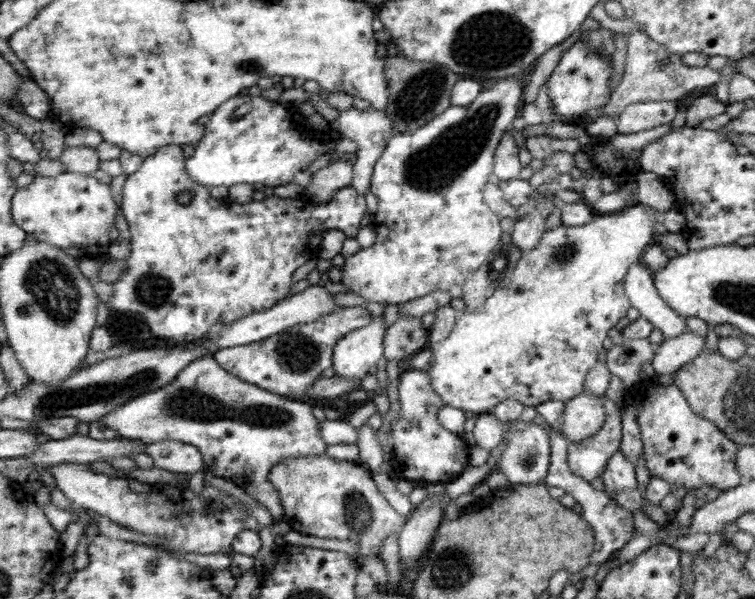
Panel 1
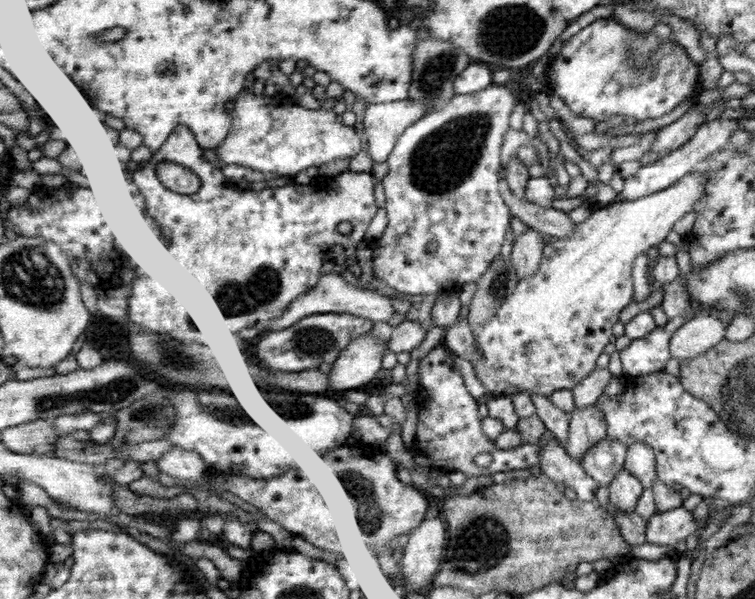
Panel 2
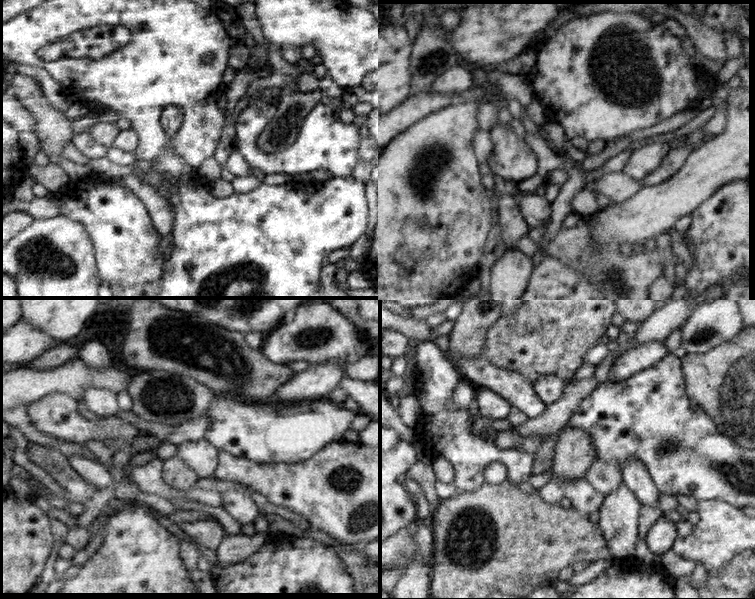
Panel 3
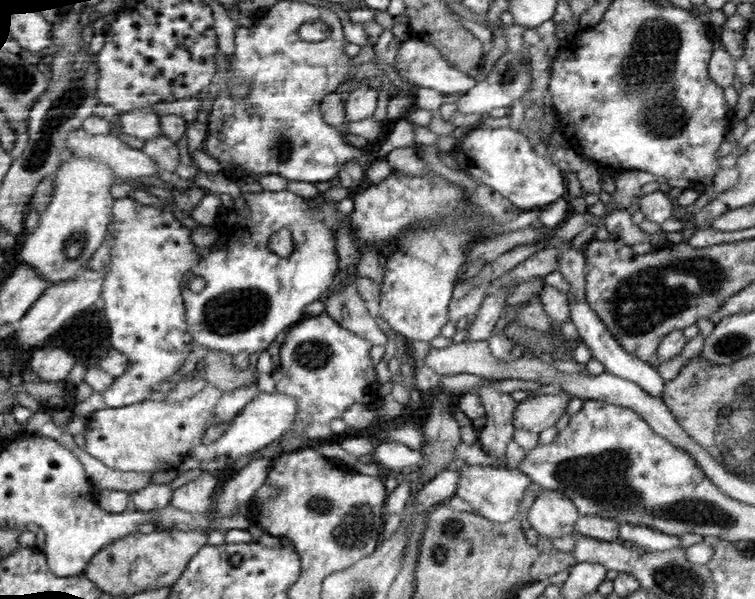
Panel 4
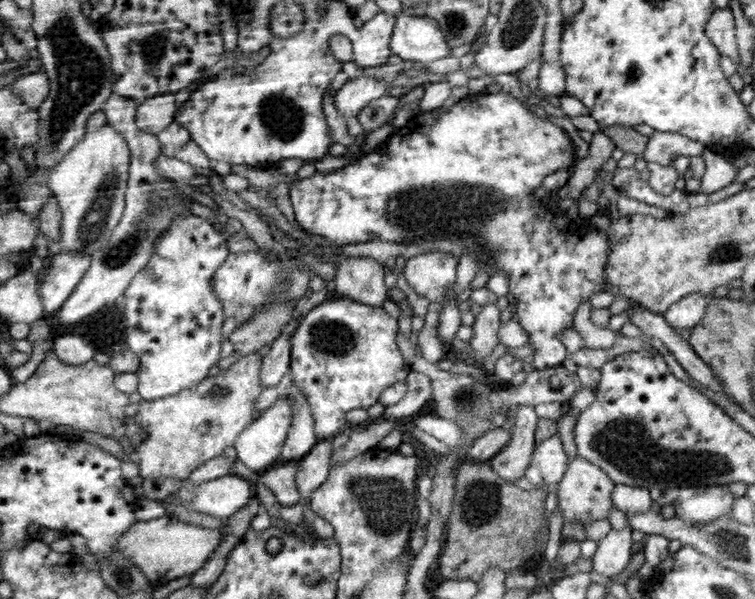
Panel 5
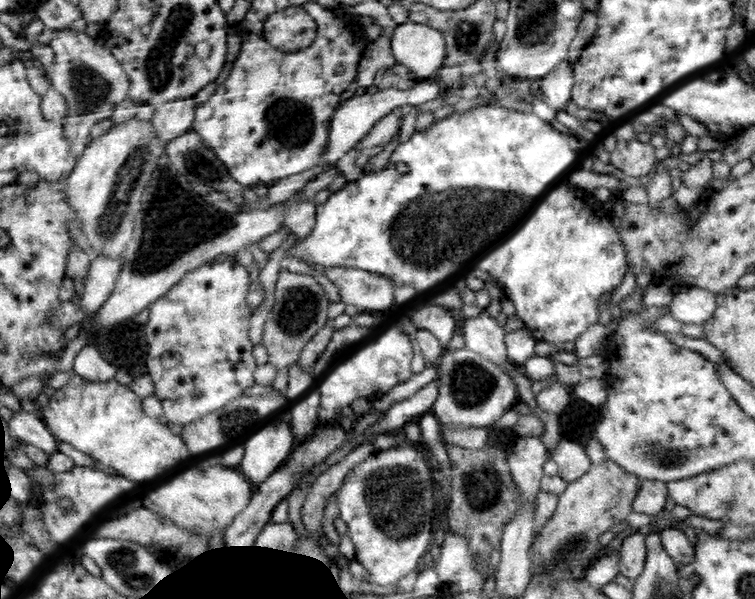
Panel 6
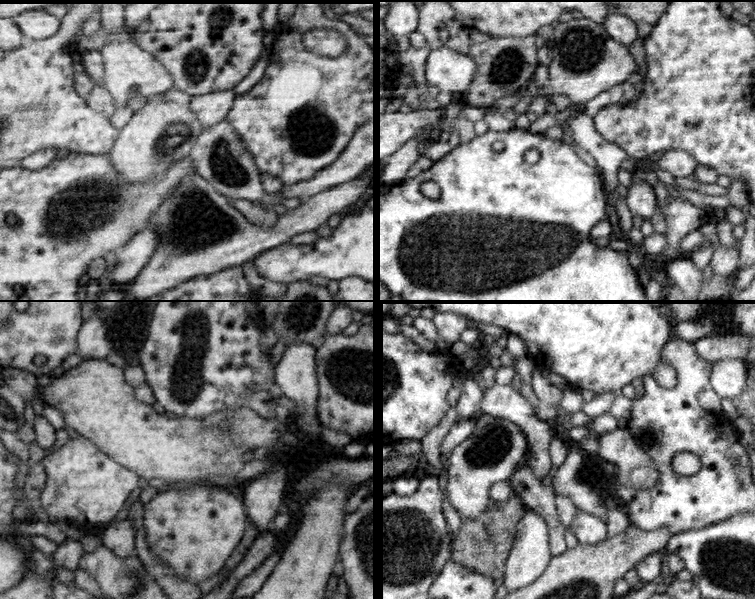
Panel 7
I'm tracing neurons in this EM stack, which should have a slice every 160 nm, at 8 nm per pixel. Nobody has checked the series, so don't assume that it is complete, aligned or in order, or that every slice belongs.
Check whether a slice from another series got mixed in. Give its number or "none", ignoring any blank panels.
none

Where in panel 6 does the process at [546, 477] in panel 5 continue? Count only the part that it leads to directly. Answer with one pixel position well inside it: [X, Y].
[573, 461]

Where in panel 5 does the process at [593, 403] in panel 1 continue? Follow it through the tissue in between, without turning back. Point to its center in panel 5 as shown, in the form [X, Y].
[586, 494]

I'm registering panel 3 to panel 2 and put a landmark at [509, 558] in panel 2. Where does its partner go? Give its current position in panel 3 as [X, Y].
[500, 565]

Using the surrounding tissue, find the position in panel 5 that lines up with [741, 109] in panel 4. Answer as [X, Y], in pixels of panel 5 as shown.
[743, 60]

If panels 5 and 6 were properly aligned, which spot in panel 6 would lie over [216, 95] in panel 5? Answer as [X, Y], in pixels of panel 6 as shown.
[225, 112]

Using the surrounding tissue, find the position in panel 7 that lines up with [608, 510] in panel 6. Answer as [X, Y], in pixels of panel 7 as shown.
[608, 568]

